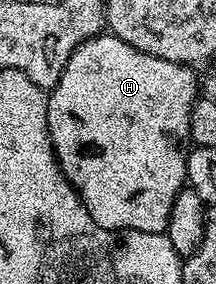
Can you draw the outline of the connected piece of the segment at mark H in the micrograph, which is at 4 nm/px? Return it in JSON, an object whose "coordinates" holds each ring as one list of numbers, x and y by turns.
{"coordinates":[[111,33,96,35,94,39,85,39,71,53,63,73,57,84,48,92,47,125,51,137,51,145,57,154,57,164,65,174,65,180,73,186,73,190,81,199,81,204,91,213,91,217,103,229,108,231,142,231,143,233,164,233,171,217,171,205,175,205,175,197,182,187,186,186,185,157,186,152,181,151,177,144,177,135,188,136,189,118,193,104,199,98,199,75,196,75,192,66,175,61,163,61,159,57,151,57,115,37]]}

